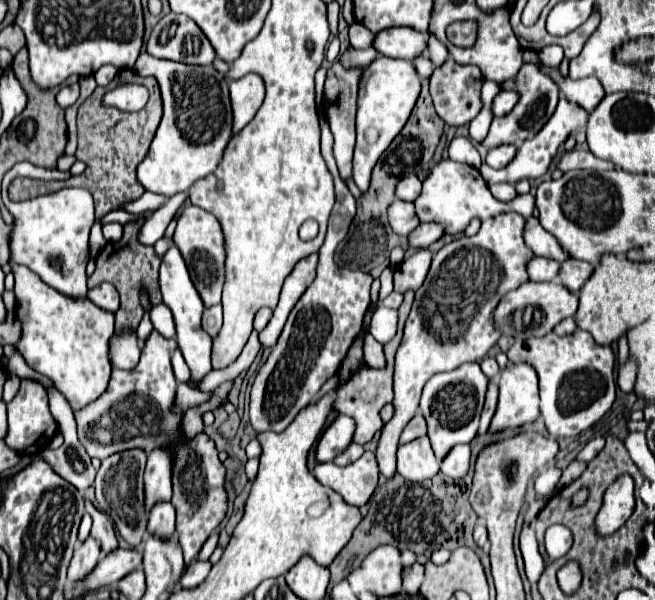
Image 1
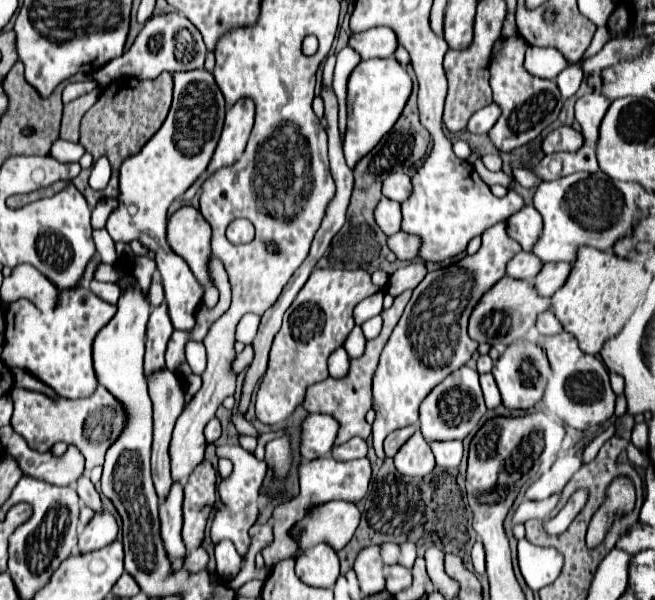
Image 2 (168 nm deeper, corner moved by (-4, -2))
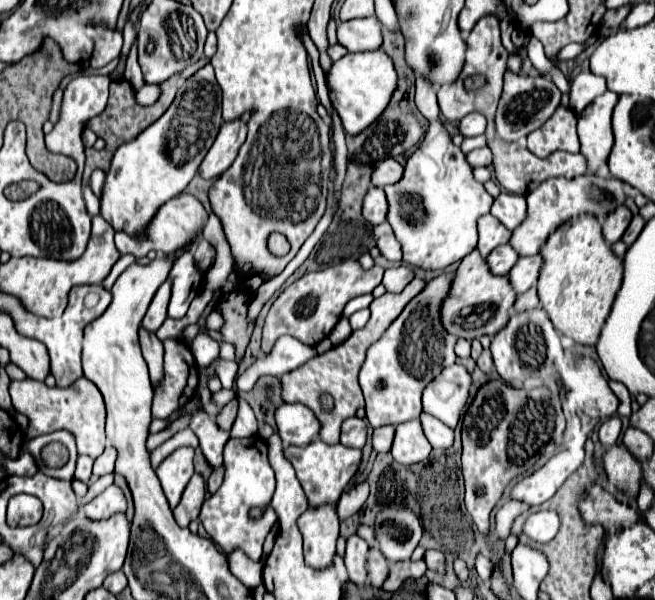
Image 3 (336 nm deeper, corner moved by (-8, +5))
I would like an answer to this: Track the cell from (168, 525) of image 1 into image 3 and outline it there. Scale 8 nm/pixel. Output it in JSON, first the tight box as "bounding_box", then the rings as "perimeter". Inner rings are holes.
{"bounding_box":[139,327,163,385],"perimeter":[[[143,327],[139,331],[139,341],[143,357],[149,365],[151,381],[153,385],[159,385],[159,381],[163,381],[163,343],[157,339],[155,333],[147,333]]]}

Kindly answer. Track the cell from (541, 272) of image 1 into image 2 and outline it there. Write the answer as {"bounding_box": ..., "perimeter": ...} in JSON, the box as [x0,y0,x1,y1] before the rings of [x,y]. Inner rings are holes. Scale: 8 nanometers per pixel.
{"bounding_box":[507,252,543,280],"perimeter":[[[519,252],[517,256],[513,256],[507,262],[507,276],[511,278],[521,278],[521,280],[531,280],[531,276],[535,276],[535,272],[539,272],[539,268],[543,266],[543,262],[535,260],[535,256],[531,256],[531,252]]]}

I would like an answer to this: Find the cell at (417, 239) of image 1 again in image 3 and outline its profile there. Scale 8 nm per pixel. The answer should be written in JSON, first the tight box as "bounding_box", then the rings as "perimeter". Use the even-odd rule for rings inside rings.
{"bounding_box":[373,223,401,261],"perimeter":[[[381,223],[377,227],[373,227],[373,237],[377,241],[377,247],[381,249],[383,257],[387,257],[389,261],[401,261],[401,247],[399,247],[399,241],[395,241],[395,233],[391,233],[391,225],[387,223]]]}

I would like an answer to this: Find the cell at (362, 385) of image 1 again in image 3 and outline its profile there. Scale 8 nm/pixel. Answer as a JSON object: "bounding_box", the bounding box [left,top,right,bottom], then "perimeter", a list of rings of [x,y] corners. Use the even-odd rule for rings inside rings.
{"bounding_box":[281,279,425,445],"perimeter":[[[413,279],[401,293],[385,293],[383,297],[377,297],[373,303],[371,303],[371,319],[369,323],[359,329],[359,331],[353,331],[353,335],[333,347],[331,351],[327,351],[325,355],[315,355],[313,359],[309,359],[305,365],[293,369],[291,373],[285,373],[281,377],[281,385],[283,385],[283,399],[287,403],[303,403],[307,405],[309,409],[313,409],[313,413],[317,415],[317,419],[321,421],[321,433],[319,437],[329,443],[329,445],[335,445],[339,443],[339,433],[341,433],[341,425],[345,419],[357,415],[357,409],[361,409],[365,405],[363,401],[363,391],[359,389],[359,369],[365,361],[365,353],[367,349],[385,333],[385,329],[399,317],[399,313],[403,311],[403,307],[425,287],[425,281],[423,279]],[[321,395],[331,395],[335,405],[331,411],[323,409],[321,405]]]}

